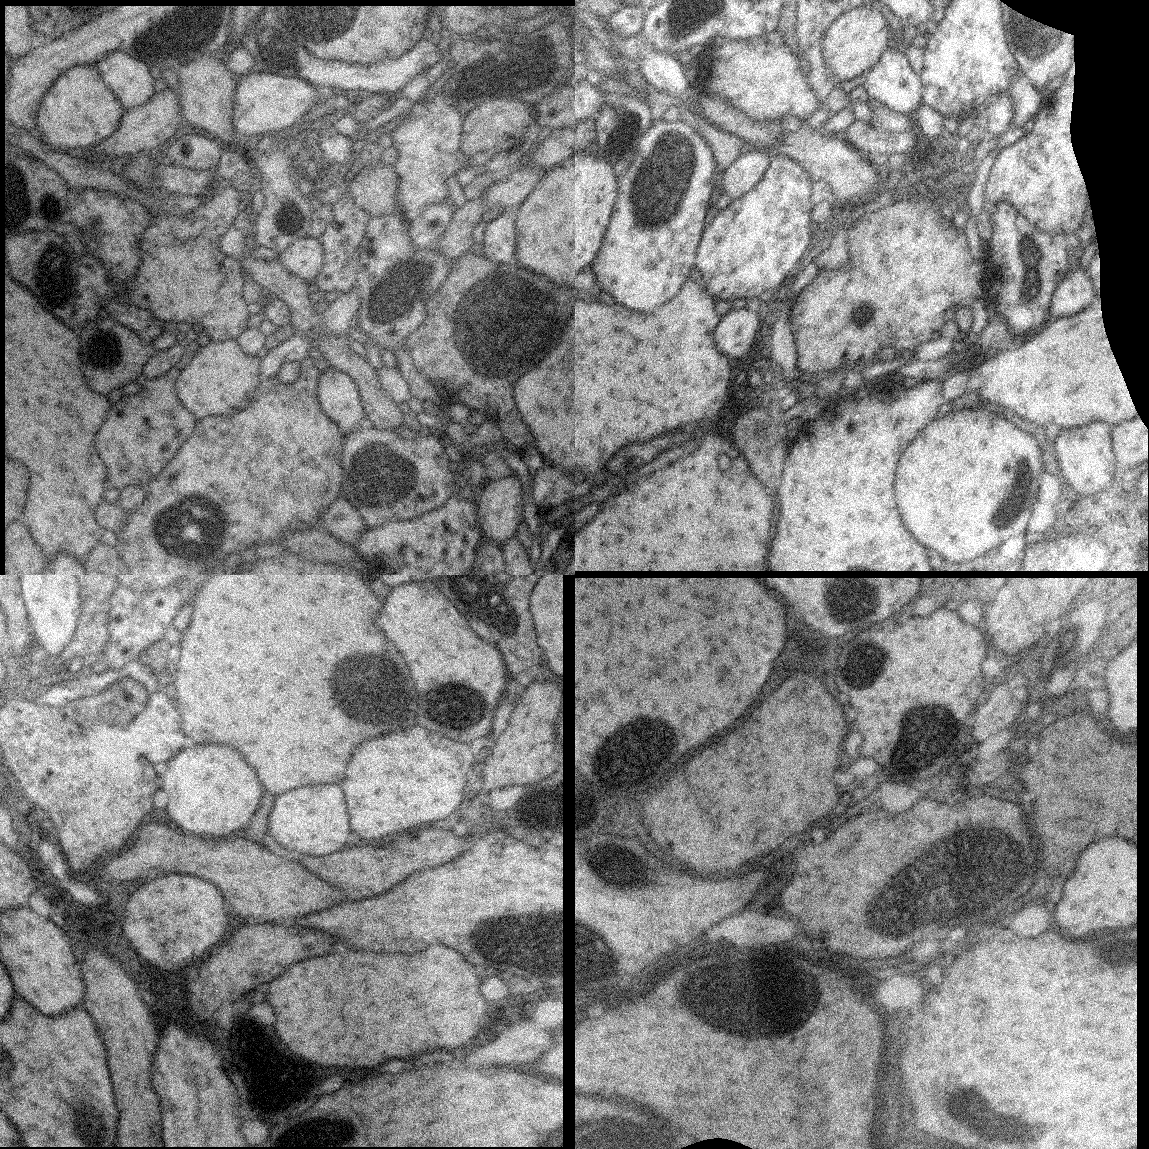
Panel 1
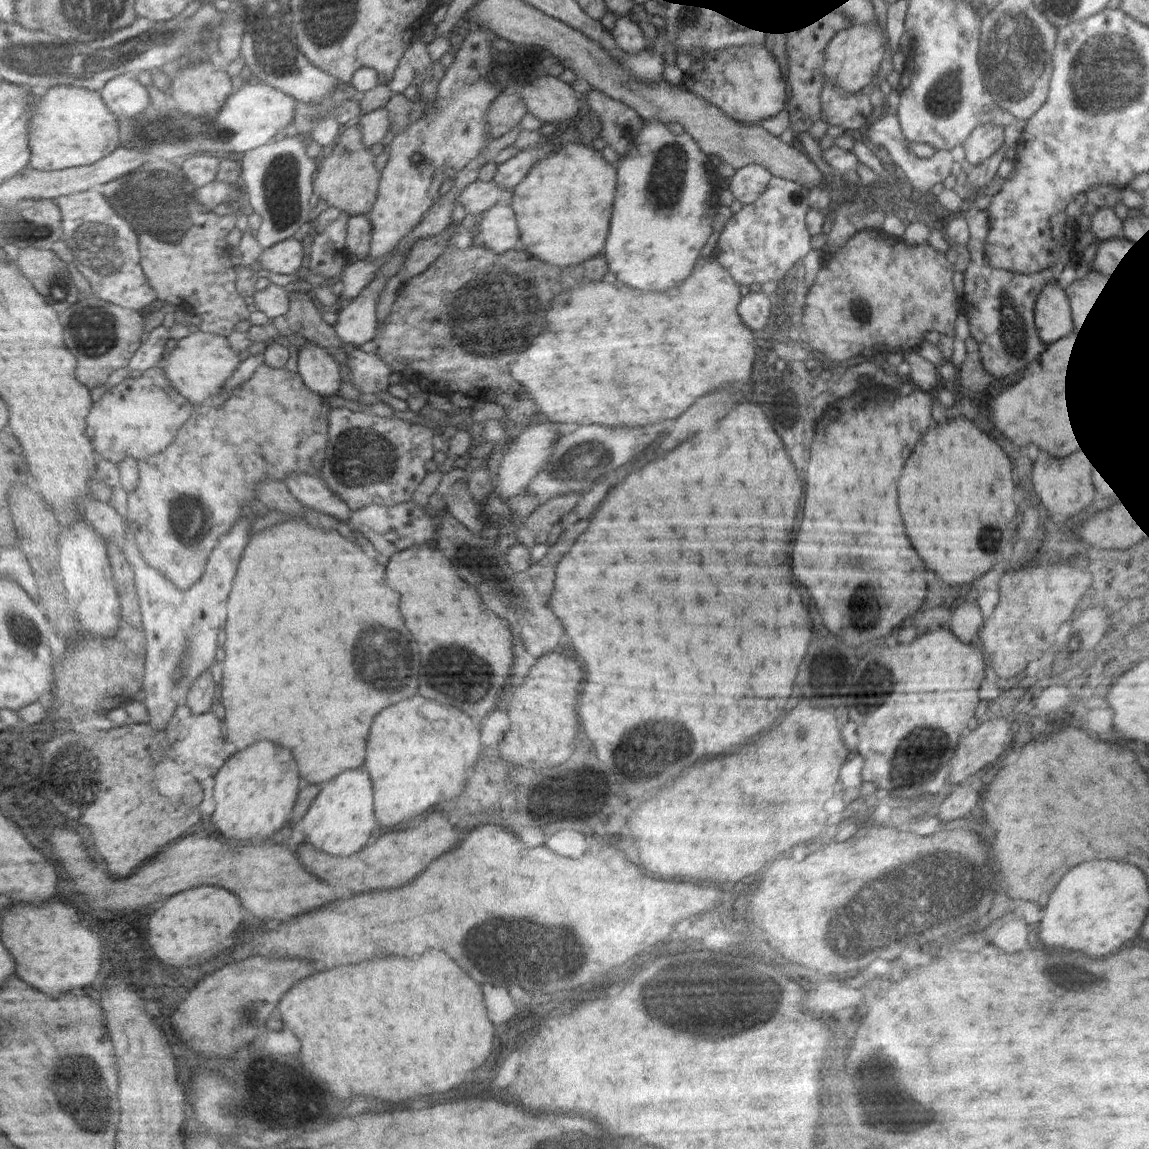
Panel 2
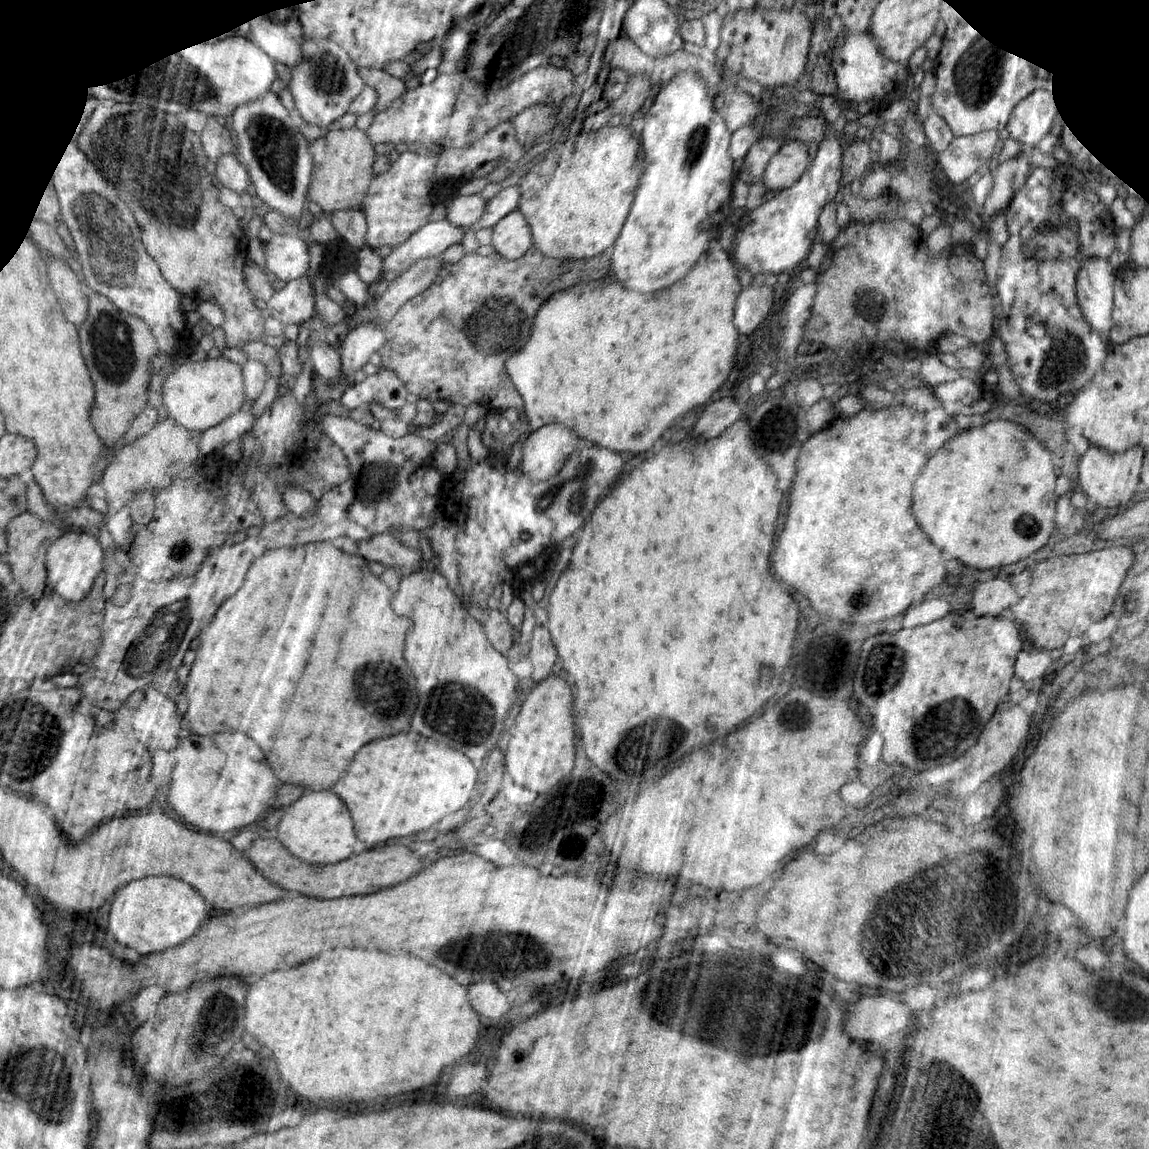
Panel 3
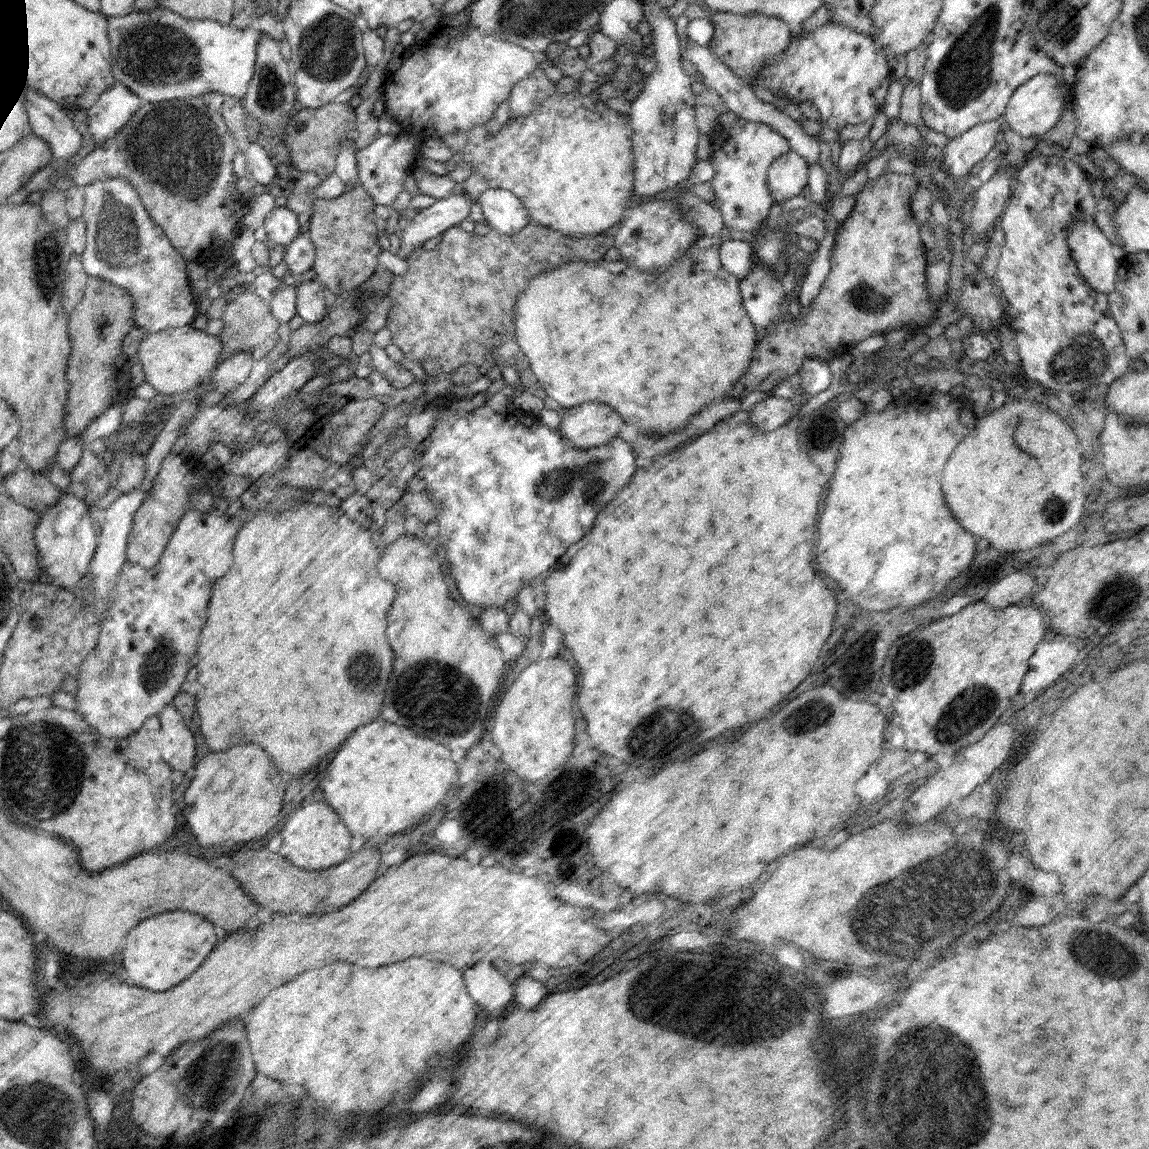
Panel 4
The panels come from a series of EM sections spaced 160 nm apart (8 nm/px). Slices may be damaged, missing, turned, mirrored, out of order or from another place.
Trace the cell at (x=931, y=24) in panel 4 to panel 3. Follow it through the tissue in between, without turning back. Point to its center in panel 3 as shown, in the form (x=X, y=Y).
(x=902, y=22)

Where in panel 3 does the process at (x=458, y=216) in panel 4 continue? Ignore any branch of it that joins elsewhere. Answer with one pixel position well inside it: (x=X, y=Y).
(x=508, y=199)

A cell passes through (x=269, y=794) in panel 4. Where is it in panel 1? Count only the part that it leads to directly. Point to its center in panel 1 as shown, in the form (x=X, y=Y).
(x=214, y=792)

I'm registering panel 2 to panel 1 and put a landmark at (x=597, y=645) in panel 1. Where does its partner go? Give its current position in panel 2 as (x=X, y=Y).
(x=622, y=631)

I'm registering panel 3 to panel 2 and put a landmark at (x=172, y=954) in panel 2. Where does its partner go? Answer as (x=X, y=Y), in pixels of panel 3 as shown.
(x=138, y=948)

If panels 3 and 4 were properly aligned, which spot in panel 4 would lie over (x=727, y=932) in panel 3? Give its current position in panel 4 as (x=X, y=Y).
(x=728, y=928)

